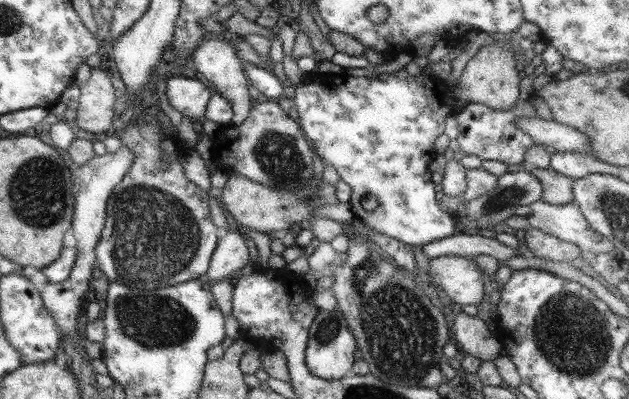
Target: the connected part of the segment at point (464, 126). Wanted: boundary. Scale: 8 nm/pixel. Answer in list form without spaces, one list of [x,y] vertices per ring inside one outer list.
[[[518,100],[515,107],[509,111],[495,111],[481,103],[469,103],[456,114],[459,129],[456,140],[460,151],[467,153],[467,156],[475,155],[482,161],[501,161],[507,165],[517,165],[524,162],[525,152],[534,145],[531,137],[516,125],[516,121],[521,118],[537,116],[531,100]]]

